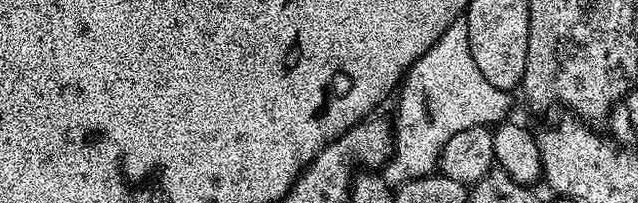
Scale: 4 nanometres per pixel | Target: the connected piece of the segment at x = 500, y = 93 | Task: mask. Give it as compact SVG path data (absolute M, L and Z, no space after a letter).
M460 19L448 27L445 35L441 35L441 39L437 39L437 43L429 47L429 51L425 51L423 57L419 57L411 64L411 68L407 70L401 82L401 92L398 97L399 125L397 121L395 151L391 155L391 160L381 170L385 183L392 187L404 185L406 181L412 181L418 177L432 176L436 172L445 143L449 143L449 139L453 139L457 131L482 125L498 126L511 109L512 94L506 89L493 87L489 79L481 75L477 62L473 60L473 51L469 51L469 31L466 20Z

